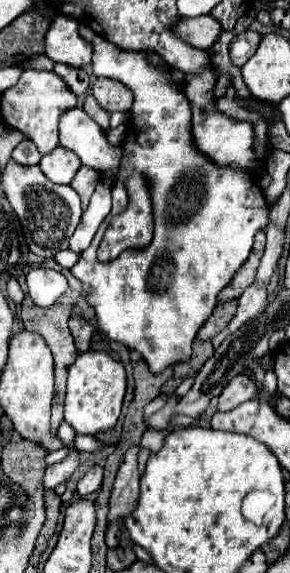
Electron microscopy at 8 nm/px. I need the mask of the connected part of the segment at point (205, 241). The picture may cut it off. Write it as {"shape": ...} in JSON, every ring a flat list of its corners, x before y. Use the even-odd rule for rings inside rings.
{"shape":[[81,25,79,33,93,45,93,73,97,77,121,81,133,91,135,101,131,107,133,119,127,131,127,139,123,141,119,179,113,187,113,209,101,223,91,247,81,253,79,261,71,267,71,273,83,285,89,285,91,291,87,293,87,301,95,309,99,329,107,333,113,341,119,341,125,347,139,351,141,357,147,361,149,369,153,373,161,373,165,367,177,361,187,361,191,357,193,339,201,325,213,313,217,305,217,293,233,279,237,269,247,261,255,233,259,229,265,229,269,203,265,201,257,181,251,181,245,169,221,167,195,147,191,131,191,107,183,91,169,81,169,69,153,69,151,65,147,65,141,53,117,49,103,37,95,35,87,25],[133,173,143,175,147,181,155,217,153,241,143,249,127,249,117,259,101,263,97,259,97,245,111,219,119,215,121,209,127,209,129,193,125,181]]}

